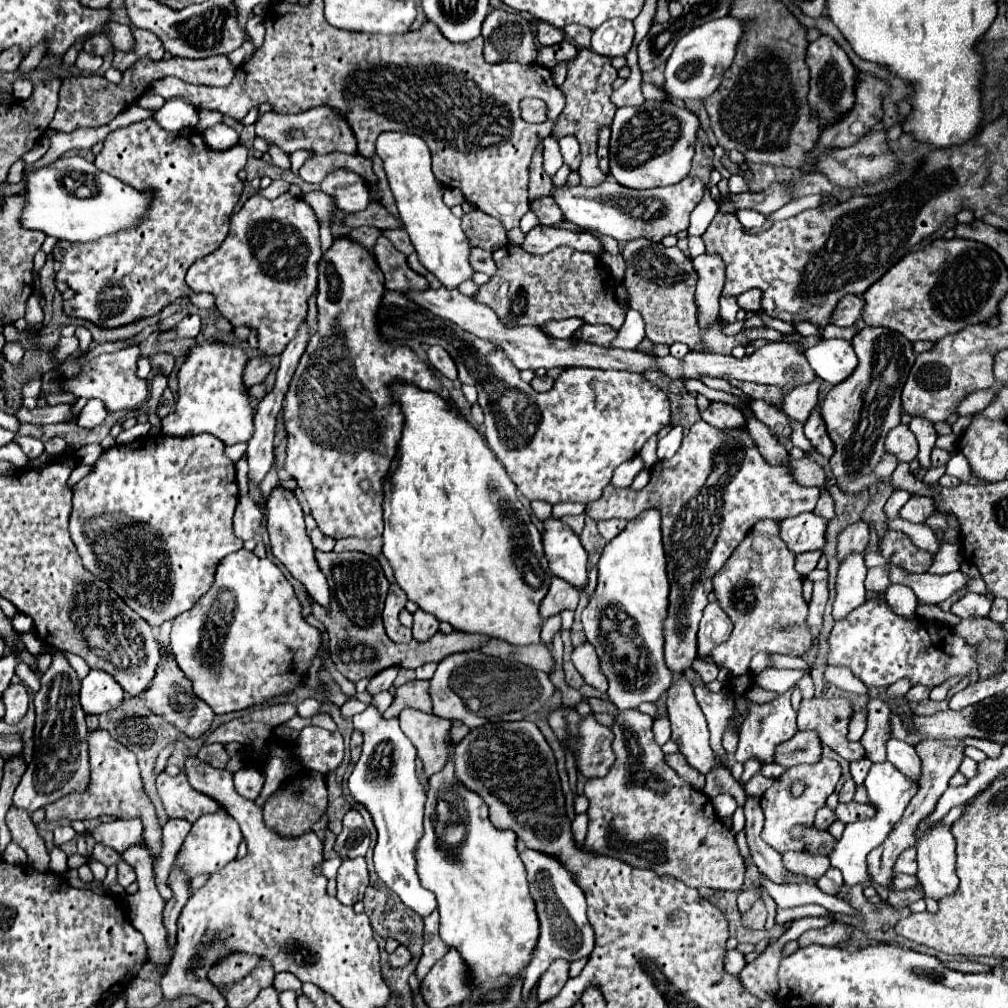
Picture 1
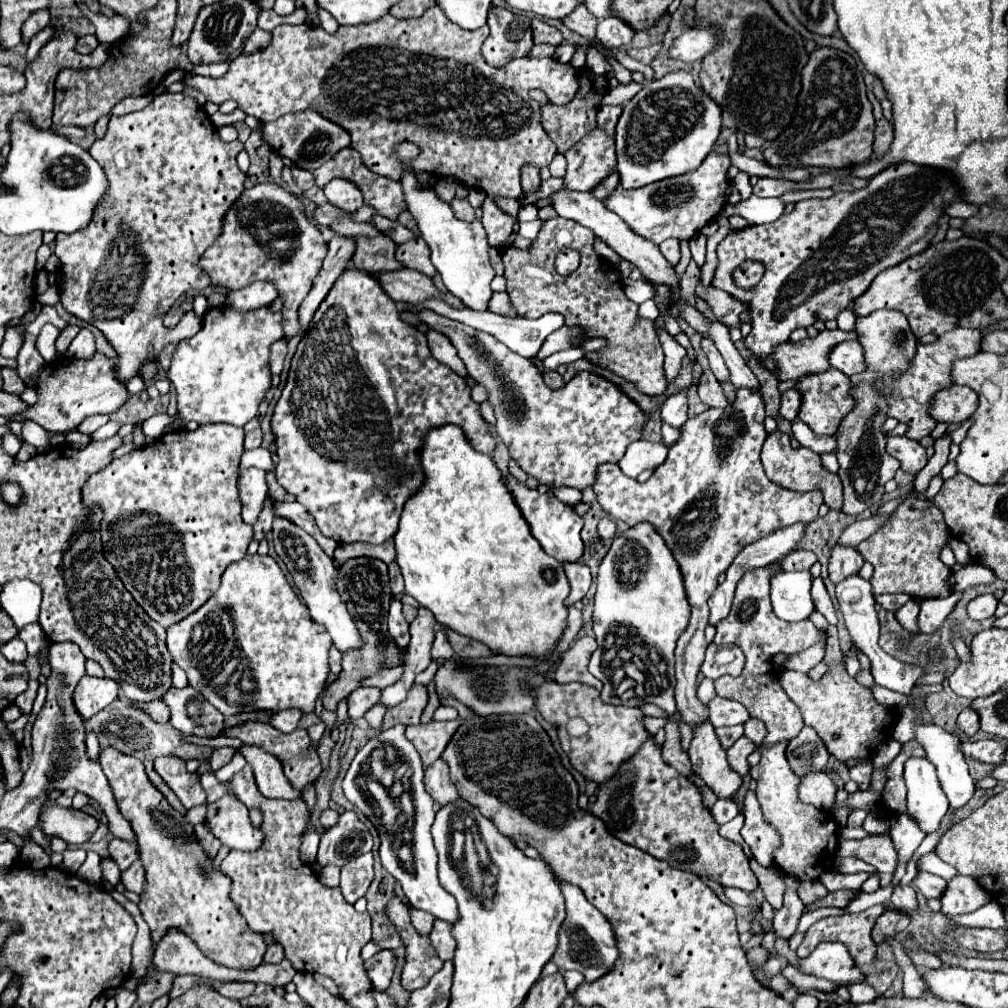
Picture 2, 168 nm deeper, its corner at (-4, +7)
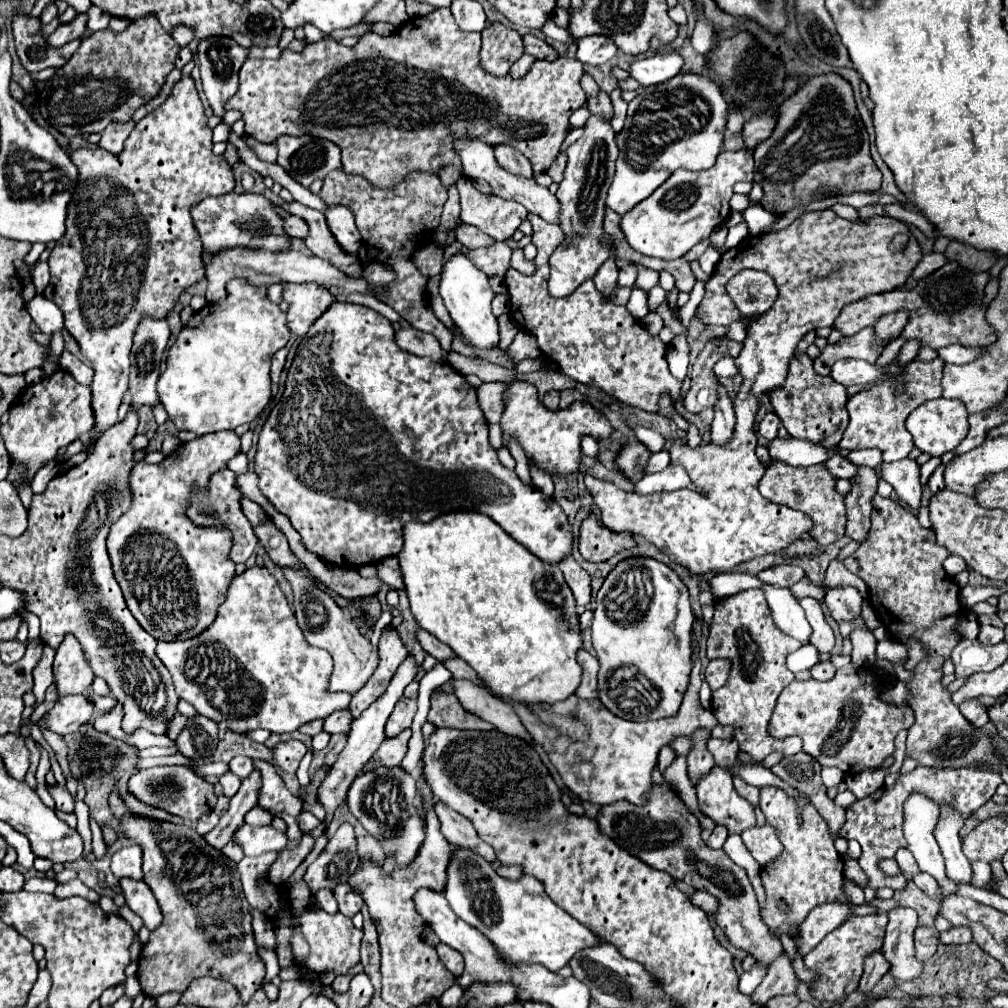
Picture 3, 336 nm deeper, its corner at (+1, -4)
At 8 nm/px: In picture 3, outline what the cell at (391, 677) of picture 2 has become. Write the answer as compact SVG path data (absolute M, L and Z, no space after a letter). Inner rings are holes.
M254 566L232 580L226 602L220 606L218 618L208 630L186 642L158 642L156 656L160 656L162 664L172 674L176 692L182 700L190 702L202 716L228 724L234 732L254 728L264 728L276 734L294 732L302 724L326 718L350 704L348 694L326 692L328 676L332 672L332 656L304 640L284 592L264 566Z

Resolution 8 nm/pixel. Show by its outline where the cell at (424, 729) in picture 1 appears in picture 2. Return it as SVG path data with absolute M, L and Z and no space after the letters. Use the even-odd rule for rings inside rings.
M437 759L433 765L425 767L425 789L439 805L447 805L459 797L449 777L449 765L445 765L443 759Z

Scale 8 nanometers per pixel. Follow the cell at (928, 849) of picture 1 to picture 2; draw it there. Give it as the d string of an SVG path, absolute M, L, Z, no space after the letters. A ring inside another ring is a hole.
M957 875L953 881L947 881L945 893L941 895L941 913L945 915L961 915L971 913L985 905L991 899L989 893L985 893L971 877Z

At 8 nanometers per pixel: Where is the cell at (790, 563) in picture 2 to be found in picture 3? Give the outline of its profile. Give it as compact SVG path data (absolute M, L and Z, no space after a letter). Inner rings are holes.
M792 564L772 566L772 568L758 572L758 580L764 580L764 584L776 584L780 588L790 588L792 584L800 582L804 576L806 576L804 570L800 566L792 566Z

